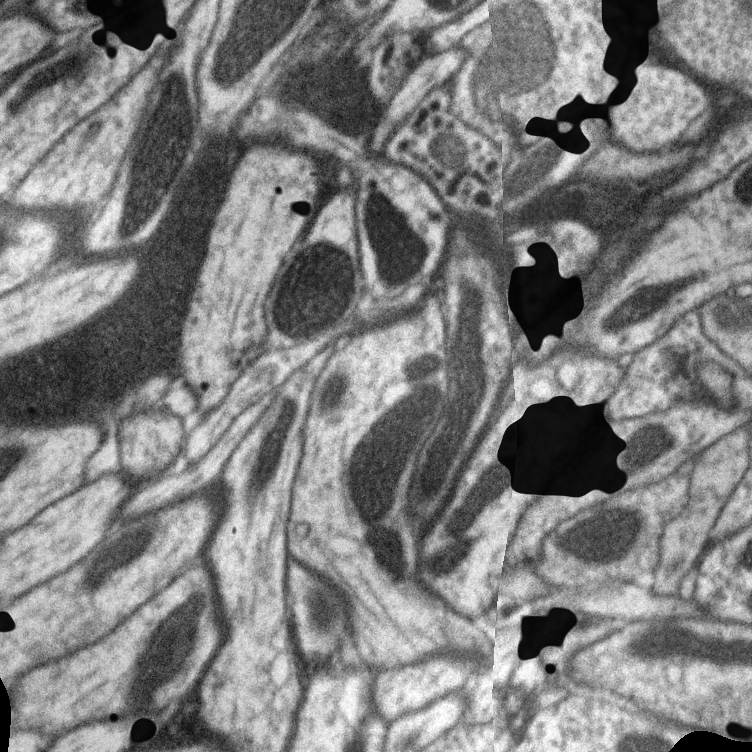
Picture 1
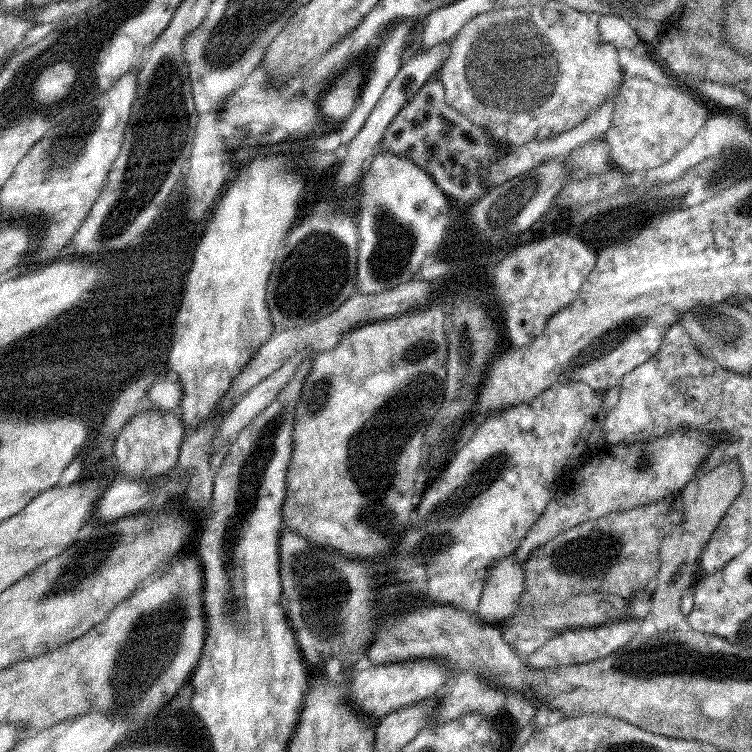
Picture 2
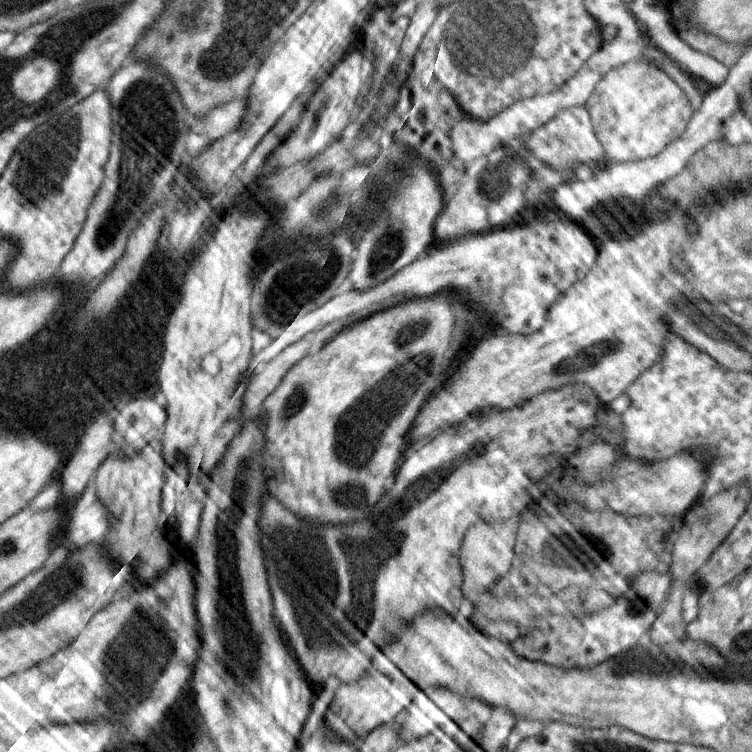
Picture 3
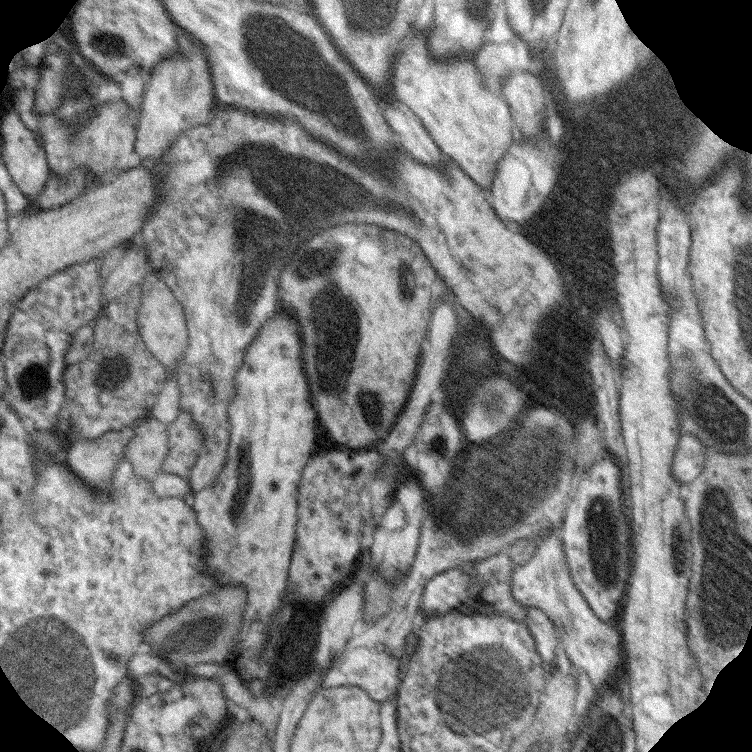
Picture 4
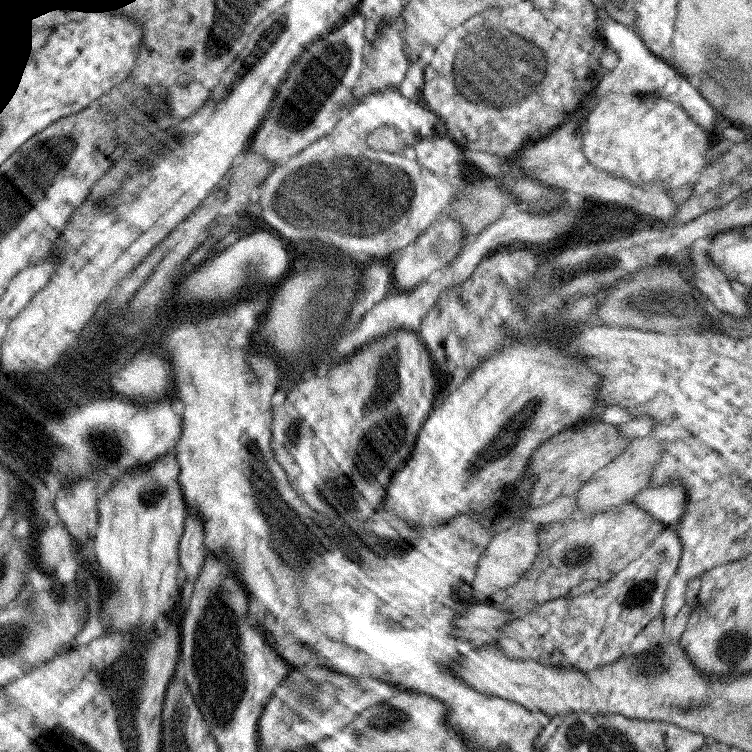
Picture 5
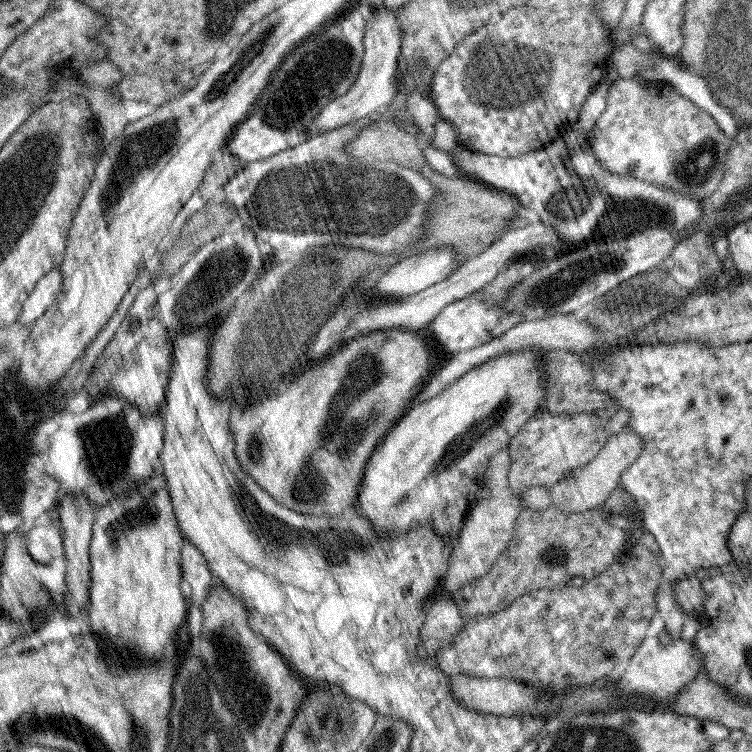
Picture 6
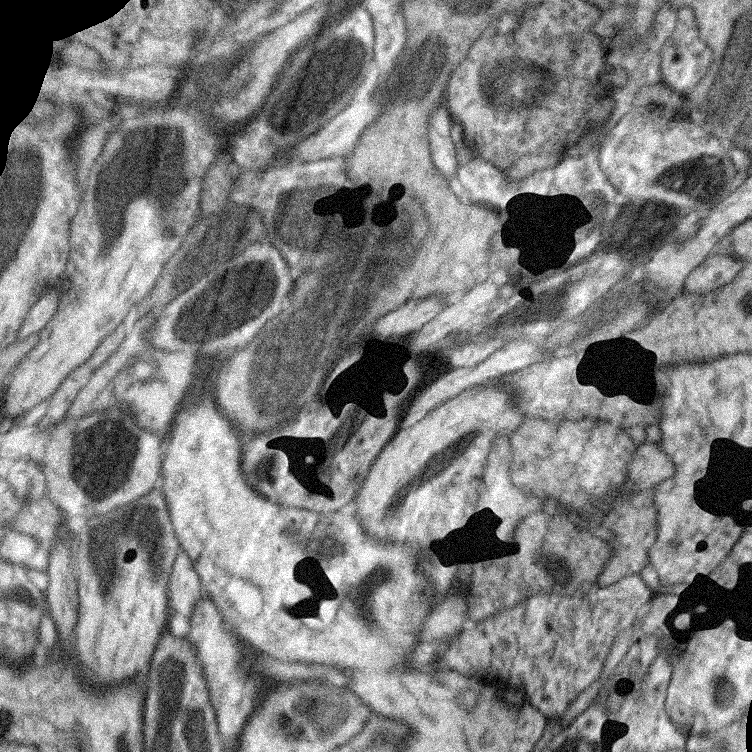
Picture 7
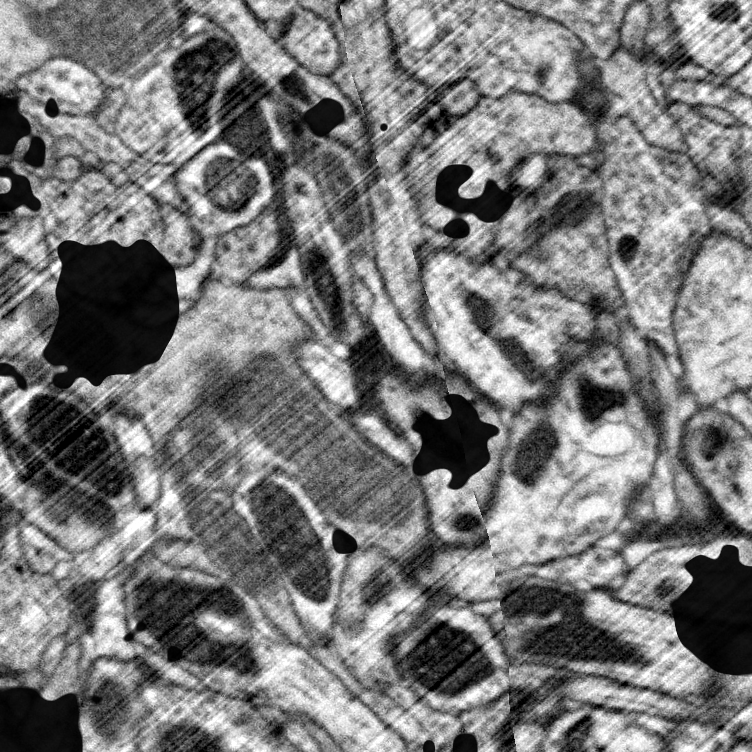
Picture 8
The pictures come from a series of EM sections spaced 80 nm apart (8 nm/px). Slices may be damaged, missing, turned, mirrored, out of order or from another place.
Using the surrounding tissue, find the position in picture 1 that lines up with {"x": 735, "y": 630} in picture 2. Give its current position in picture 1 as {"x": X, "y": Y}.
{"x": 735, "y": 614}

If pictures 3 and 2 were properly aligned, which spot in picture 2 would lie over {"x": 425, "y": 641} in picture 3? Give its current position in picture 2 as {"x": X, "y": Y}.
{"x": 435, "y": 646}

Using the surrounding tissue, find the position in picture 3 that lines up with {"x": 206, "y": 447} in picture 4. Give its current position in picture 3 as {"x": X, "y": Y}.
{"x": 554, "y": 422}

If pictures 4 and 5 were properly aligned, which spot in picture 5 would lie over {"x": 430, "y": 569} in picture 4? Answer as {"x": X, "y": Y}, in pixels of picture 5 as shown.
{"x": 450, "y": 188}

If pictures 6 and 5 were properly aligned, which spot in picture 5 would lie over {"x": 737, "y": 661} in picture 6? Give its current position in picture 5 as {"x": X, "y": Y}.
{"x": 716, "y": 662}

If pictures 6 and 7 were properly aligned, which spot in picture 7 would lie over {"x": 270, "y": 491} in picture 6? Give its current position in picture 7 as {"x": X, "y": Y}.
{"x": 282, "y": 492}

